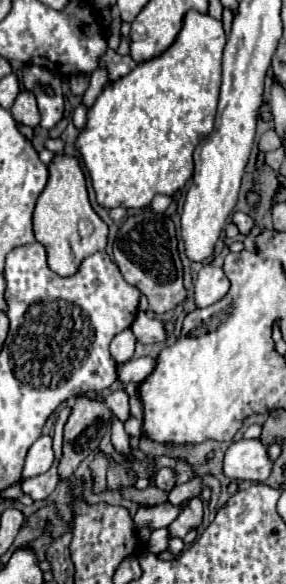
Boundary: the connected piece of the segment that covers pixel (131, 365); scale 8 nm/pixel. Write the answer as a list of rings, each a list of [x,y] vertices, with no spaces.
[[[141,356],[135,360],[129,360],[123,370],[121,370],[121,380],[125,384],[129,382],[143,382],[143,378],[147,378],[153,370],[155,370],[156,362],[149,356]]]

